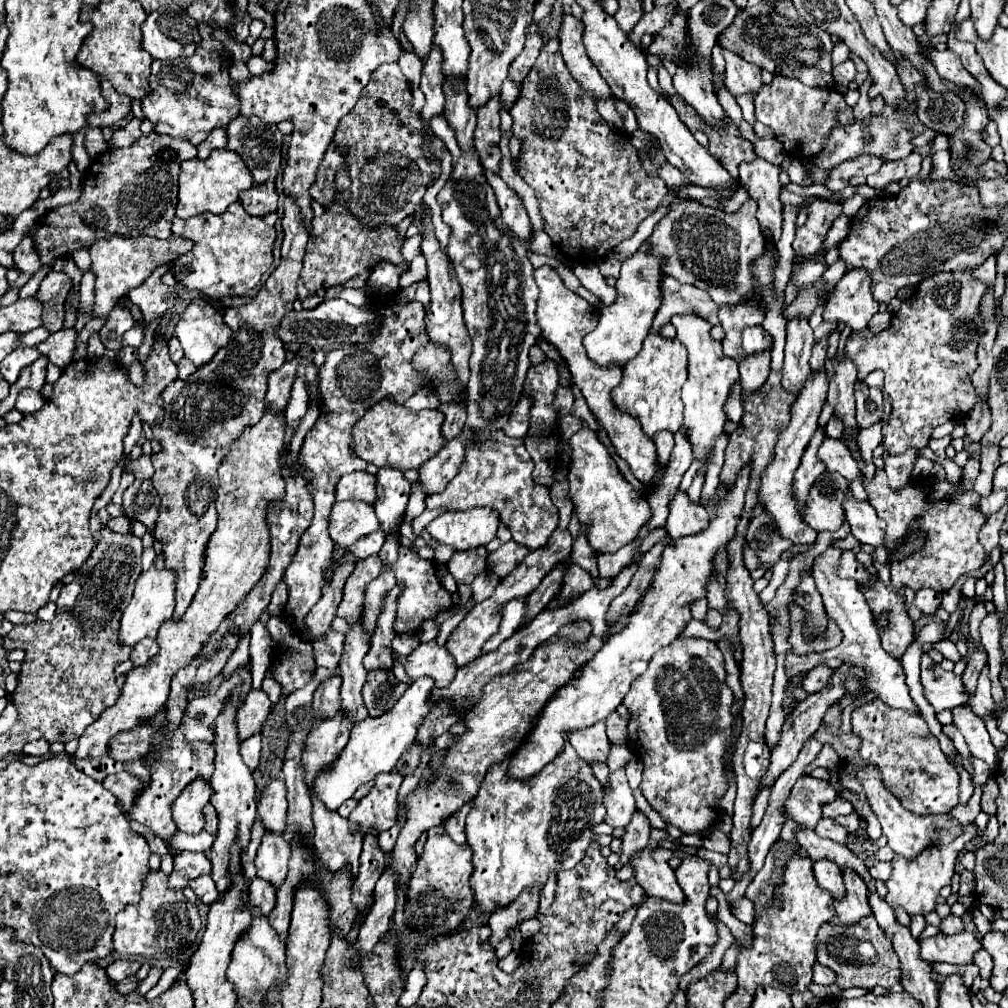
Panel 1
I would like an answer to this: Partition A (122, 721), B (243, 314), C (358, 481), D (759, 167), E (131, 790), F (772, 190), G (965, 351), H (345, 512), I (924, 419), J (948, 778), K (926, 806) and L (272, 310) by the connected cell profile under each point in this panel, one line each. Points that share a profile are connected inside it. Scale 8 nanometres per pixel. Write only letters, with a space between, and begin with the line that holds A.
A
B L
C
D F
E
G I
H
J K

